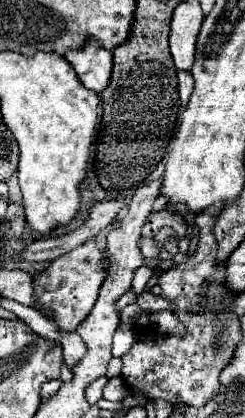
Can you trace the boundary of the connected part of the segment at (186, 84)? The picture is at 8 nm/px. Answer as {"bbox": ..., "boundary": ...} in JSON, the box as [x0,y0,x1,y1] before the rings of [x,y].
{"bbox":[177,72,193,104],"boundary":[[[177,72],[177,78],[179,78],[179,98],[183,104],[189,102],[189,96],[193,92],[193,76],[191,72]]]}

